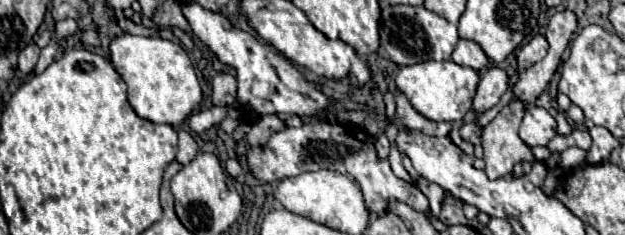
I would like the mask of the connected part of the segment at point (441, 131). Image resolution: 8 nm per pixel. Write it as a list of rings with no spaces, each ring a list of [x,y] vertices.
[[[397,91],[397,95],[395,95],[395,103],[397,103],[397,121],[403,127],[417,129],[425,135],[435,135],[435,137],[449,135],[449,131],[451,131],[449,123],[437,123],[437,121],[423,117],[419,111],[415,111],[415,107],[409,103],[409,99],[401,91]]]

